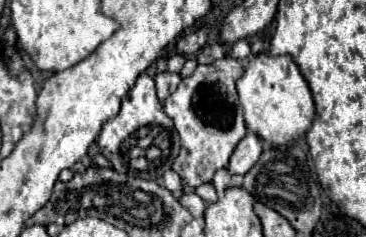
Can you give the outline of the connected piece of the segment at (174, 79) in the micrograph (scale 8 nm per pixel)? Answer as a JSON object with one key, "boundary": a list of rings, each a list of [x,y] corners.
{"boundary":[[[163,72],[163,74],[157,74],[155,76],[155,86],[157,86],[157,98],[159,102],[165,102],[165,98],[177,90],[181,82],[181,76],[179,74],[169,74],[169,72]]]}

